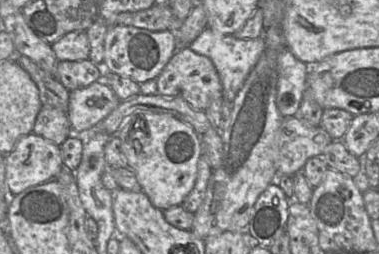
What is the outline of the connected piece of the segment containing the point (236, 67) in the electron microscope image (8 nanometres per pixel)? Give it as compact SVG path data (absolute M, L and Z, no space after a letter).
M207 27L187 47L212 61L222 84L223 96L233 103L246 78L263 53L265 43L262 37L239 39L232 34L223 34Z

